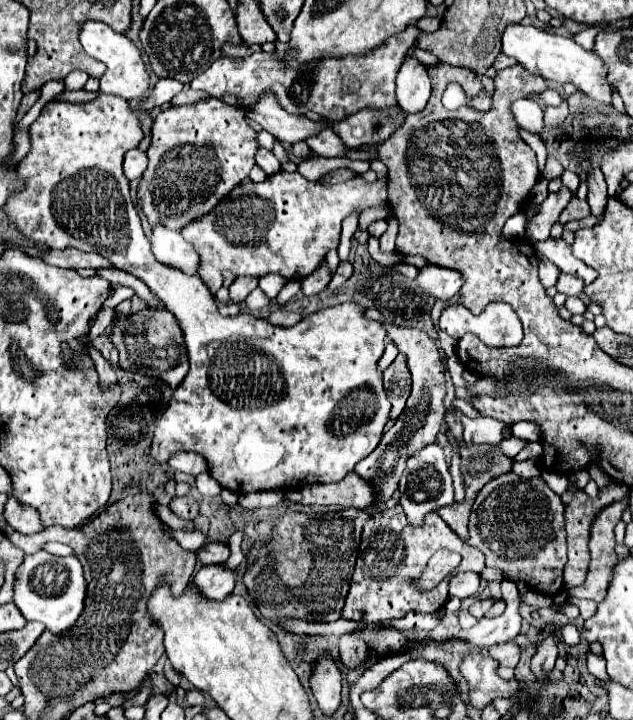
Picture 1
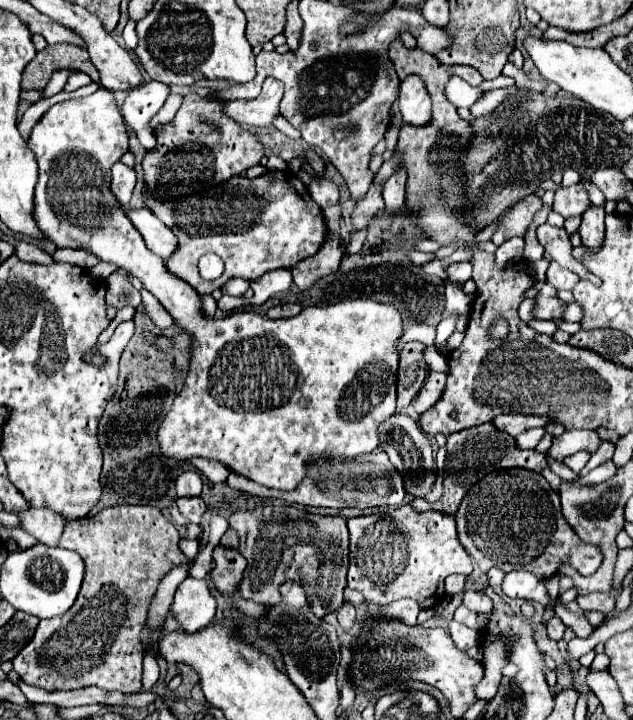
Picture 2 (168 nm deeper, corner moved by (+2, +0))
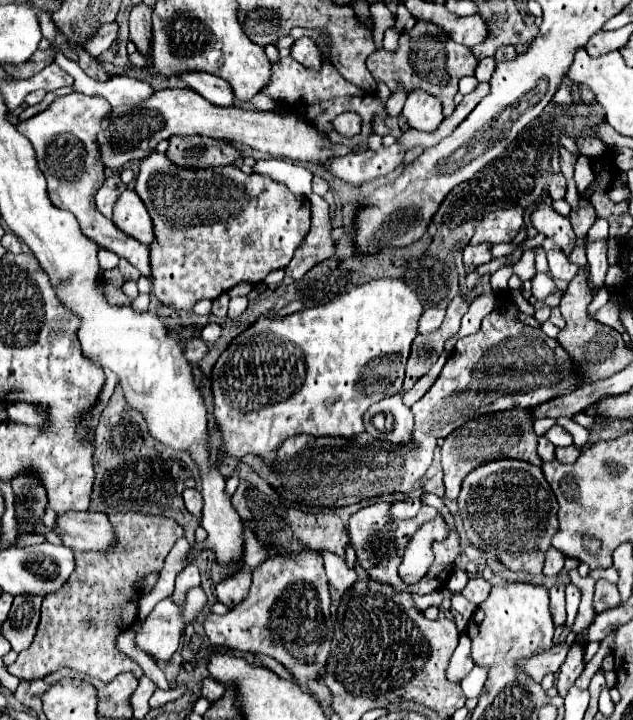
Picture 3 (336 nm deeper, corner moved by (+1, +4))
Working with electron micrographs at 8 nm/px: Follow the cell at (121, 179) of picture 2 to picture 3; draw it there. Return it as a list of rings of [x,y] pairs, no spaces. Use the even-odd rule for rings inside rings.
[[[112,175],[104,181],[104,185],[100,187],[100,191],[96,193],[96,205],[98,209],[110,217],[112,215],[112,209],[114,209],[114,203],[118,201],[118,195],[122,195],[122,191],[126,189],[126,185],[120,181],[120,175]]]

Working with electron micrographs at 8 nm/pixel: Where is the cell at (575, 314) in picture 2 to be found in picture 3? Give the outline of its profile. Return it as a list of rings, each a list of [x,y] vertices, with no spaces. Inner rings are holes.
[[[538,273],[532,281],[532,297],[536,301],[544,301],[546,297],[550,297],[554,291],[556,291],[556,283],[554,279],[550,279],[550,275],[544,275],[544,273]]]

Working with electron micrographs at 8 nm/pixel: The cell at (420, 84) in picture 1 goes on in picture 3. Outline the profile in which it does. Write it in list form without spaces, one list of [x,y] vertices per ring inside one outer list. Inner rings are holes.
[[[410,91],[402,115],[408,121],[408,127],[418,131],[434,131],[444,119],[442,105],[426,91]]]

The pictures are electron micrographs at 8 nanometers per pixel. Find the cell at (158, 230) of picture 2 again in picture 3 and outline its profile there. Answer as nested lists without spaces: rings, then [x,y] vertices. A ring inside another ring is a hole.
[[[126,189],[114,205],[112,221],[130,237],[138,239],[144,245],[154,241],[154,223],[150,223],[150,215],[136,195],[134,189]]]

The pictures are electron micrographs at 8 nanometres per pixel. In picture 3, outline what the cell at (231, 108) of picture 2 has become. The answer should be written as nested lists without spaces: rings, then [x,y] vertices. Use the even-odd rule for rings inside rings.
[[[186,73],[180,75],[180,79],[184,79],[194,91],[198,91],[204,99],[218,107],[234,107],[236,103],[230,83],[220,77],[214,77],[210,73]]]

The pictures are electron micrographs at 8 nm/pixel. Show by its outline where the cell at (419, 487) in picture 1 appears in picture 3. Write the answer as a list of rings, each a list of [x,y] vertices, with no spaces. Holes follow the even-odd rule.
[[[392,395],[374,403],[364,413],[364,427],[374,439],[406,449],[408,453],[418,451],[418,443],[414,443],[412,437],[414,415],[410,415],[410,409],[402,403],[402,395]]]

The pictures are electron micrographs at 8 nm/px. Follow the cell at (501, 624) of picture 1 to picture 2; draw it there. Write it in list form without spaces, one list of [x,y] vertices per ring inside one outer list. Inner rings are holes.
[[[457,621],[449,623],[449,635],[451,635],[455,647],[461,651],[477,645],[477,639],[479,639],[479,631],[473,631],[473,629],[457,623]]]

